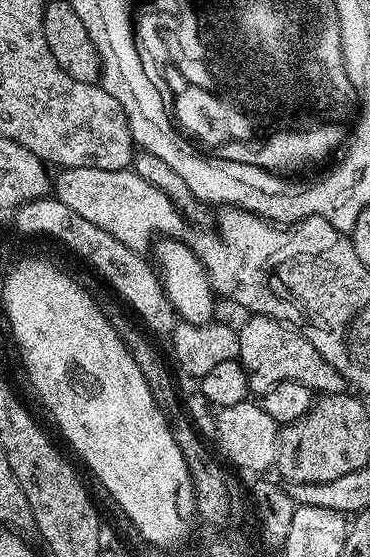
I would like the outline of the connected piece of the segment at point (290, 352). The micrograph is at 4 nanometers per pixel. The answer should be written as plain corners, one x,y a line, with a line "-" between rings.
252,315
238,335
237,360
247,373
247,388
252,394
268,393
286,381
301,383
319,395
339,395
348,388
347,381
324,359
321,351
317,351
317,347
313,347
313,343
309,343
309,339
305,339
298,329
284,322

